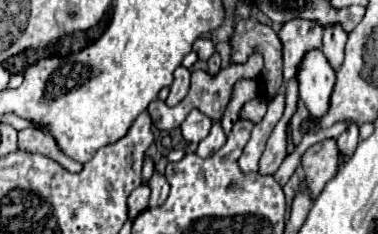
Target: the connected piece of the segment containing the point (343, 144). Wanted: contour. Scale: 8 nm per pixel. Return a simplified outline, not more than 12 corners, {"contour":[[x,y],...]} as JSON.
{"contour":[[350,123],[336,139],[340,153],[352,155],[360,143],[360,127]]}

